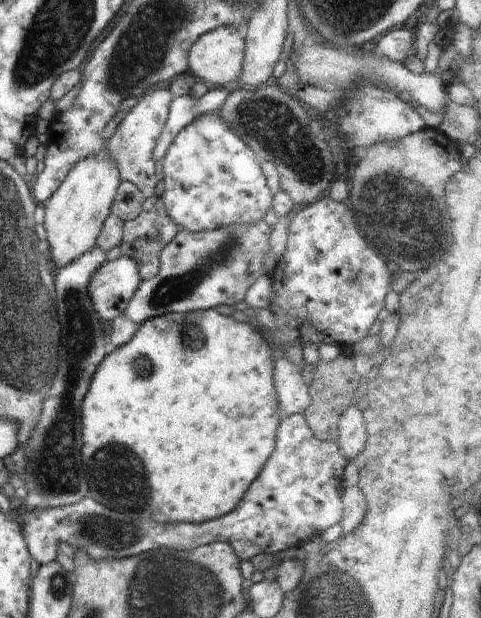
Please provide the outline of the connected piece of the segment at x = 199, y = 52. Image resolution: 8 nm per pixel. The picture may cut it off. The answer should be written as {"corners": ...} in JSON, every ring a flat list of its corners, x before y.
{"corners":[[221,27,202,34,192,44,188,54,189,72,198,80,223,87,227,82,236,82,242,74,244,64,244,42,245,38,231,27]]}

